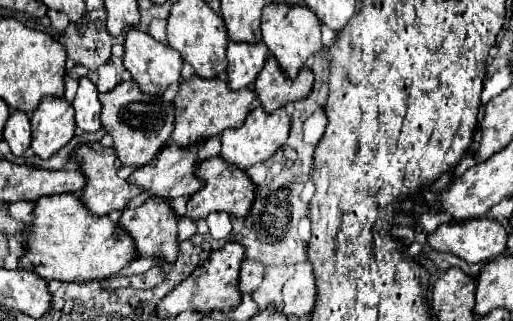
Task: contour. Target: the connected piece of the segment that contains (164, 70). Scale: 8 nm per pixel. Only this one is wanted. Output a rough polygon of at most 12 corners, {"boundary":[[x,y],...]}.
{"boundary":[[131,29],[123,65],[147,95],[179,83],[183,59]]}

